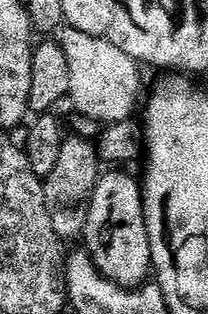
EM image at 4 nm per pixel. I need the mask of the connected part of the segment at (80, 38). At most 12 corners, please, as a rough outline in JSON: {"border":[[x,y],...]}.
{"border":[[66,26],[75,113],[129,121],[140,66],[110,41]]}

